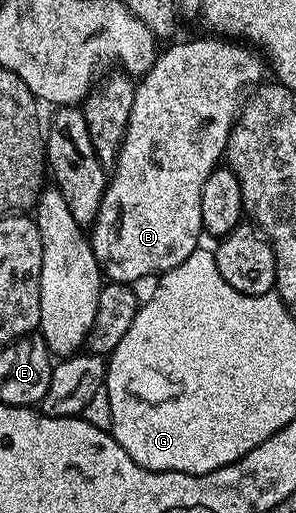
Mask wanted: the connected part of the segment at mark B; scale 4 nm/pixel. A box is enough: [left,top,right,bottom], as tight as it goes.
[90,35,266,283]

